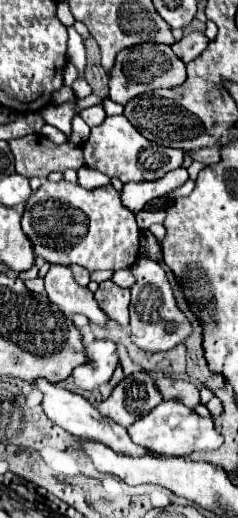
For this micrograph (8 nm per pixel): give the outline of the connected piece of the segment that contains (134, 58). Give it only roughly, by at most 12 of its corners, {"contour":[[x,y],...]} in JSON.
{"contour":[[168,45],[122,49],[110,69],[110,99],[130,99],[186,81]]}

